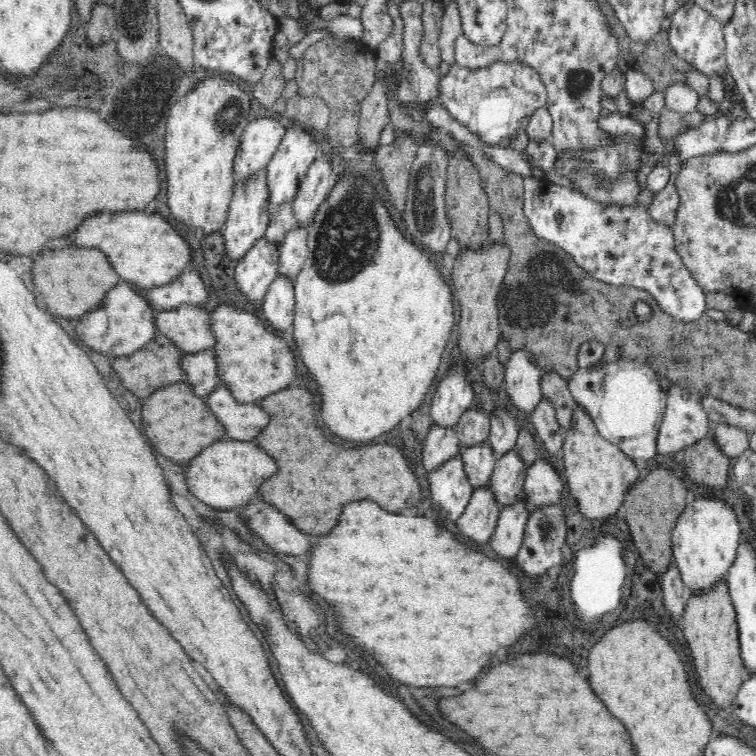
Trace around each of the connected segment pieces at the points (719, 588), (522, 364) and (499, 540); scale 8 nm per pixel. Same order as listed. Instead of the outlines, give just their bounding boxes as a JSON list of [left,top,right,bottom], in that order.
[[680,581,746,710],[504,351,543,416],[489,496,529,560]]

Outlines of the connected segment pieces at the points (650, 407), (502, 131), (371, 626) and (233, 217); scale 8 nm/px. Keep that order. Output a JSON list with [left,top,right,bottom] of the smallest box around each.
[[567,360,666,462],[440,61,547,147],[303,502,536,686],[222,171,271,262]]

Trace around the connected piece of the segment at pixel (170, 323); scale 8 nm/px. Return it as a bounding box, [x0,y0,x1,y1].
[152,305,213,353]

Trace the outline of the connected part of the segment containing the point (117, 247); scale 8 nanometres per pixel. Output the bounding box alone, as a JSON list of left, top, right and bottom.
[72,212,192,289]

